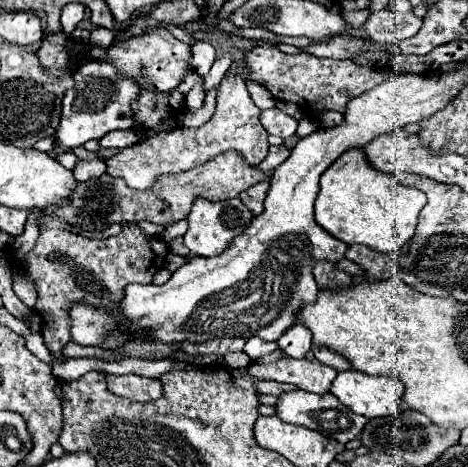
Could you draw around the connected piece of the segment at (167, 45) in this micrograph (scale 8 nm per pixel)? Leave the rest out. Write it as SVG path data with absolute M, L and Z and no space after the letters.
M167 28L149 30L143 36L123 40L123 42L107 48L107 52L109 52L109 62L117 66L119 74L135 78L141 88L149 86L155 90L171 92L183 82L185 72L191 68L191 46L177 40Z

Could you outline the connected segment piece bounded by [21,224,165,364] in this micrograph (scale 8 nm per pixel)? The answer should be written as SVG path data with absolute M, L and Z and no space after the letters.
M121 224L121 230L123 232L119 232L117 236L99 238L99 240L81 236L77 232L61 230L61 228L45 230L39 234L37 244L31 250L31 254L21 262L21 266L25 268L25 272L31 276L31 280L37 286L39 298L35 304L35 312L45 320L45 328L41 330L41 334L45 338L45 346L55 356L53 364L61 364L67 360L63 356L63 346L67 342L71 342L71 332L69 332L69 328L71 328L71 320L69 320L71 304L85 302L93 308L105 308L109 314L115 314L119 310L119 302L123 300L123 290L127 284L131 284L131 282L151 284L155 272L165 266L165 244L159 242L157 236L143 234L137 224Z

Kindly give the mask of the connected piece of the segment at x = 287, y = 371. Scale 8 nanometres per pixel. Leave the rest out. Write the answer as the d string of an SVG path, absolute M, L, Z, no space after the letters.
M275 350L273 354L267 354L255 360L247 370L251 376L293 384L293 386L299 386L301 390L317 392L317 394L329 392L329 386L337 376L335 368L331 366L325 366L317 360L307 360L307 358L295 360L283 354L281 350Z

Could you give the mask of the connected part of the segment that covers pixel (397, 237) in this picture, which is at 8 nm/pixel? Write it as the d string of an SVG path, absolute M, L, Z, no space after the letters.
M351 148L341 154L323 174L321 174L321 186L319 196L315 200L315 220L321 228L325 228L329 234L333 234L337 240L345 244L365 244L379 252L393 252L407 244L407 240L415 234L417 216L421 208L427 204L427 196L417 190L399 184L391 174L375 170L363 152L363 148Z

